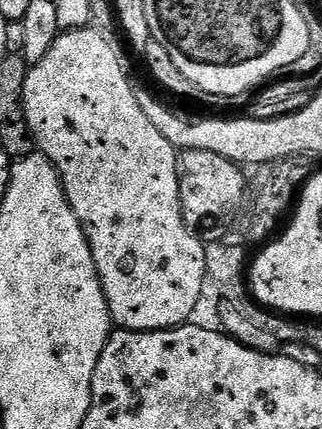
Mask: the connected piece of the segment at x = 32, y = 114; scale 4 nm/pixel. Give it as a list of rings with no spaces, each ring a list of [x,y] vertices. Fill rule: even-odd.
[[[91,28],[70,29],[61,31],[54,45],[47,51],[45,58],[39,60],[29,70],[27,83],[23,83],[23,103],[29,129],[33,132],[36,148],[44,153],[47,160],[57,169],[61,176],[61,186],[65,188],[67,199],[79,219],[85,232],[87,243],[91,247],[91,255],[95,259],[95,267],[99,271],[101,286],[109,304],[109,314],[122,330],[134,333],[155,333],[163,329],[176,329],[186,324],[188,316],[199,301],[200,291],[206,287],[205,280],[205,248],[200,237],[187,227],[181,210],[181,170],[179,168],[179,151],[163,134],[155,128],[155,123],[143,115],[143,107],[139,107],[137,89],[129,82],[117,53],[113,50],[114,42],[103,35],[96,34]]]

